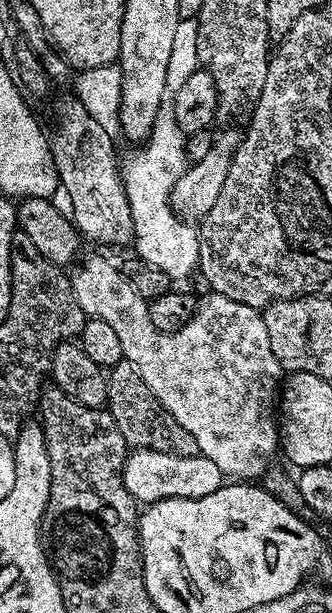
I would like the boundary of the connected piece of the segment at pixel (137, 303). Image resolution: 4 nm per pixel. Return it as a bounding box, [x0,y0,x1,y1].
[71,254,283,479]

